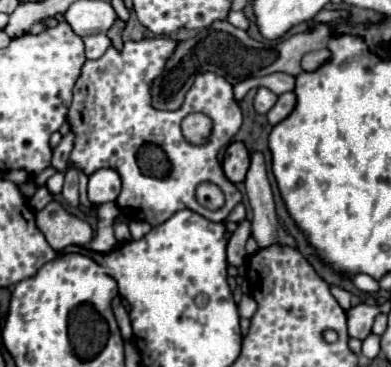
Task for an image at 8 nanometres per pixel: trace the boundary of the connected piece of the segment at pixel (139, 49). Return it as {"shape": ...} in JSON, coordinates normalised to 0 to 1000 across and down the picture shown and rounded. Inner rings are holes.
{"shape":[[[422,101],[330,112],[315,139],[279,128],[263,155],[212,177],[207,210],[187,243],[187,286],[176,297],[182,351],[192,357],[182,439],[223,477],[258,455],[294,460],[315,493],[299,564],[330,597],[412,613],[442,580],[488,569],[535,602],[565,608],[601,559],[616,553],[611,515],[575,488],[555,433],[560,406],[575,401],[616,346],[616,297],[596,264],[596,232],[550,199],[501,204],[468,292],[448,308],[391,297],[376,226],[419,196],[417,177],[453,125],[442,106],[440,134],[422,134],[422,117]],[[483,308],[519,308],[545,330],[540,368],[519,395],[494,395],[468,373],[463,330]],[[519,493],[565,510],[575,531],[575,559],[565,569],[535,575],[504,553],[499,515]]]}

